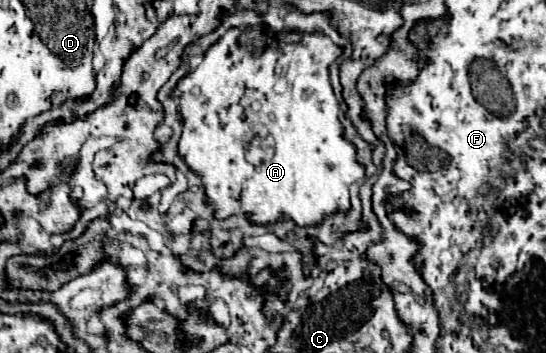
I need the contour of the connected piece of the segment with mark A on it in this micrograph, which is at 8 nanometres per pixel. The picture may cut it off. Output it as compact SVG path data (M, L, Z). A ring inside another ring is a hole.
M229 29L223 39L219 39L213 47L209 47L209 51L203 55L201 65L197 69L193 69L191 75L181 79L177 85L177 89L181 91L179 109L183 113L183 123L185 123L183 135L179 141L179 153L185 159L185 163L195 173L201 175L207 199L209 199L209 203L215 205L215 217L225 219L229 215L237 215L239 211L243 211L243 213L251 213L251 219L255 223L269 223L269 221L279 219L279 215L287 215L299 227L305 227L305 225L319 223L325 215L329 215L337 209L349 209L349 185L363 177L363 167L355 159L355 147L343 139L343 131L337 121L339 105L335 101L335 93L331 91L331 83L329 83L327 67L333 63L333 59L337 59L341 55L341 49L335 47L323 35L305 35L301 43L293 45L293 51L289 55L281 55L277 45L269 47L261 55L253 55L251 47L237 45L237 39L239 39L239 29Z

